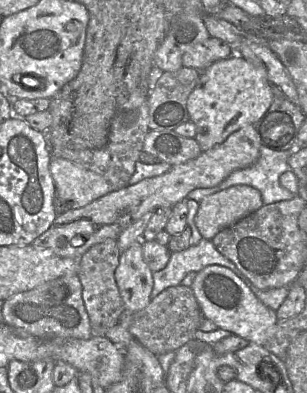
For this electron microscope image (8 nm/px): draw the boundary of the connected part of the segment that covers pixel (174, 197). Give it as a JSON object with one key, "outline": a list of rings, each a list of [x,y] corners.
{"outline":[[[254,124],[246,125],[230,134],[223,143],[203,151],[195,159],[172,165],[168,172],[160,176],[113,190],[81,208],[58,214],[50,228],[37,237],[32,245],[39,249],[50,249],[60,257],[80,260],[93,245],[107,239],[117,240],[128,226],[147,212],[153,212],[160,207],[173,207],[188,199],[191,191],[215,187],[234,171],[253,165],[259,158],[261,145]]]}

